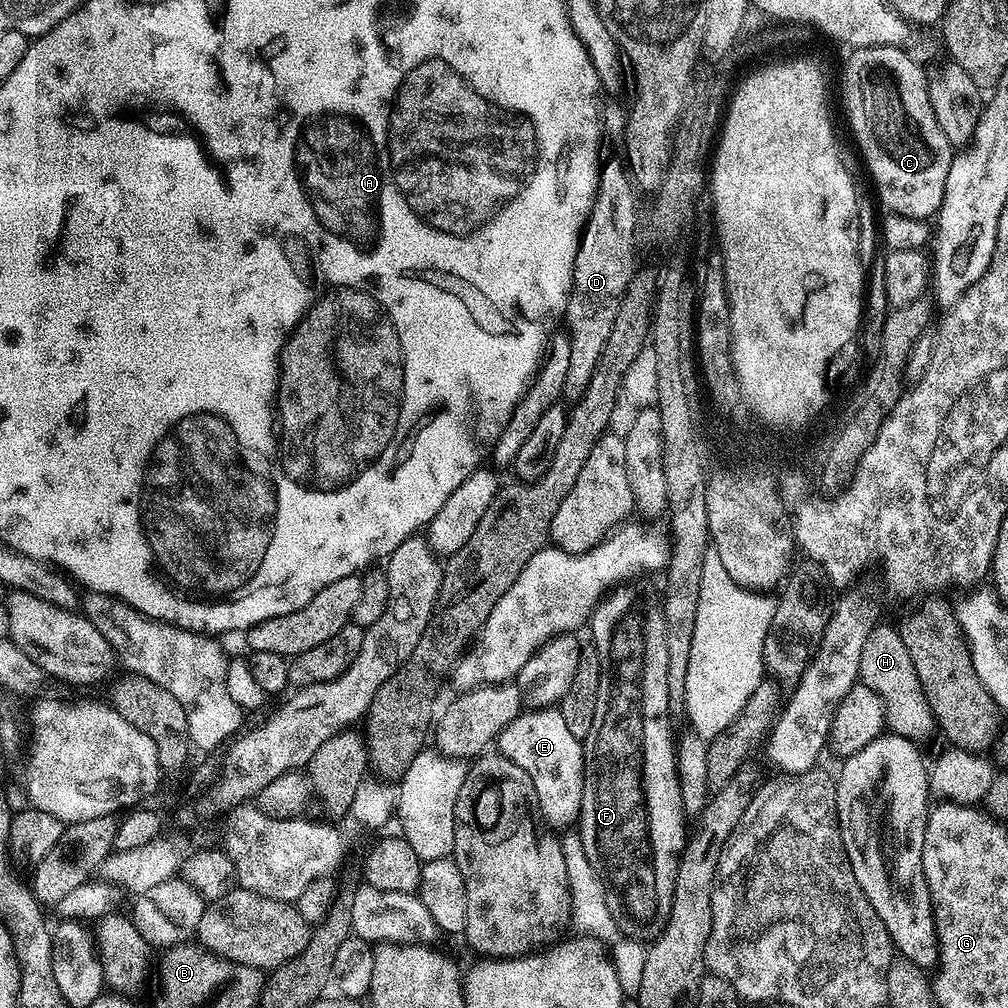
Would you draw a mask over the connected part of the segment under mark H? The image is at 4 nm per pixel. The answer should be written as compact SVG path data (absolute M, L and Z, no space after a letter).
M881 622L876 625L874 630L870 630L870 638L866 638L866 646L862 646L860 677L861 683L873 689L880 697L885 725L893 735L901 736L913 742L928 740L932 735L937 735L936 719L930 710L930 702L922 690L922 682L918 678L918 670L914 666L914 658L910 658L909 648L900 637L899 631L895 627L891 628L887 622Z

